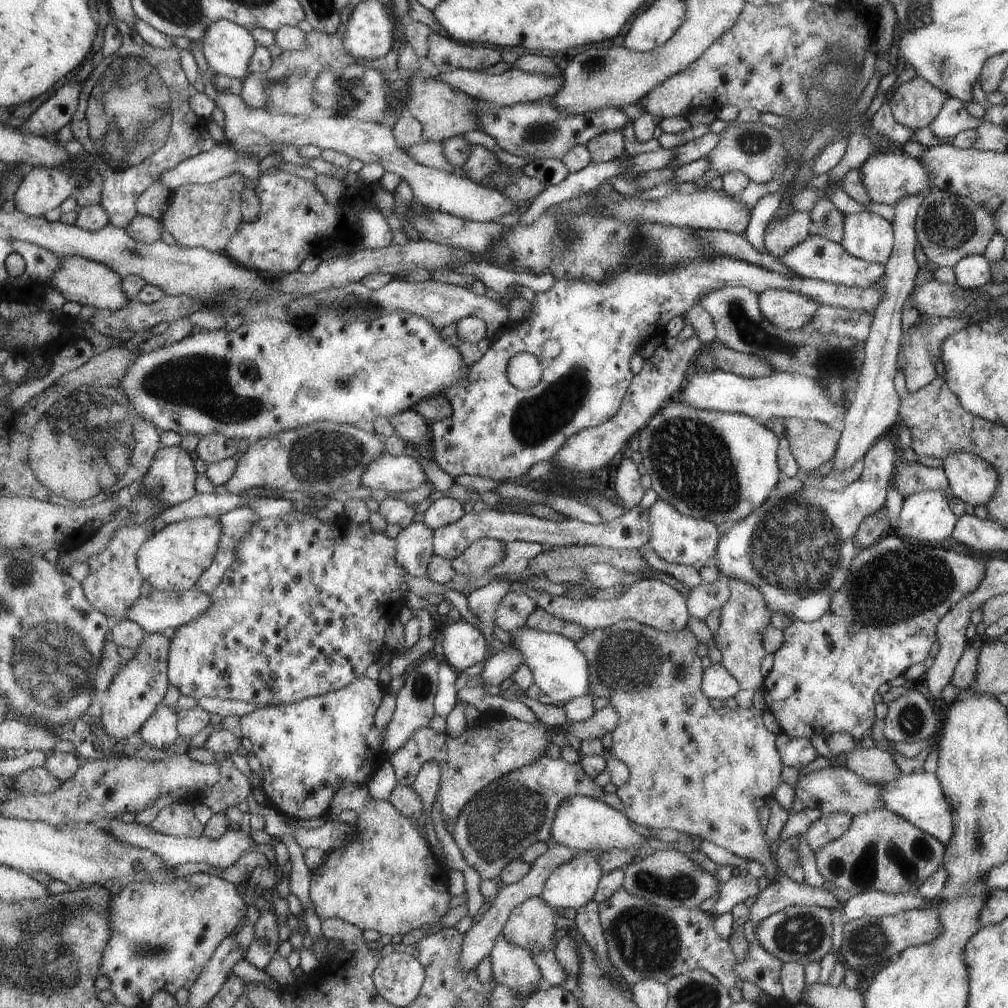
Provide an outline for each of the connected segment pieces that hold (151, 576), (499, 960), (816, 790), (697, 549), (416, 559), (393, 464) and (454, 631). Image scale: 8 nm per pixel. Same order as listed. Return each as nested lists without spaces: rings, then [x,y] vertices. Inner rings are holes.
[[[197,517],[171,523],[139,550],[139,572],[153,589],[161,592],[193,589],[215,561],[222,537],[221,517]]]
[[[501,933],[497,934],[493,948],[489,952],[489,973],[498,986],[507,986],[519,996],[523,1004],[531,994],[542,985],[539,968],[535,966],[530,954],[509,944]]]
[[[832,764],[817,772],[801,776],[794,786],[794,798],[802,802],[802,807],[819,810],[822,815],[837,812],[853,815],[883,807],[879,800],[878,785],[870,784],[869,781],[859,778],[857,774],[853,774],[844,767],[834,767]]]
[[[661,500],[653,502],[649,512],[649,541],[646,543],[661,560],[678,565],[690,566],[697,572],[717,552],[717,528],[715,523],[703,518],[695,519],[679,514],[670,503]]]
[[[422,522],[403,529],[397,539],[397,562],[412,577],[429,578],[429,564],[435,556],[434,531]]]
[[[385,453],[373,460],[369,470],[363,474],[363,487],[373,490],[408,492],[425,483],[429,480],[423,466],[405,453],[398,456]]]
[[[460,619],[442,631],[438,638],[444,646],[445,660],[458,672],[487,658],[487,640],[473,624]]]

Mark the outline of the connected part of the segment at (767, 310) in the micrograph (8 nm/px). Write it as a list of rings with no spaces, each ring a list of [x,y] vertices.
[[[772,289],[760,293],[759,310],[777,328],[781,330],[798,330],[804,327],[821,306],[815,298],[797,294],[791,290]]]

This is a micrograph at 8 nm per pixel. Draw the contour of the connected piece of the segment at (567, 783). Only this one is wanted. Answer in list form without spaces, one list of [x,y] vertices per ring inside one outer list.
[[[539,756],[535,762],[492,781],[482,793],[477,794],[459,814],[453,830],[454,840],[461,848],[467,862],[481,874],[482,880],[493,879],[511,862],[521,859],[521,854],[523,850],[527,850],[527,846],[537,842],[552,843],[551,826],[554,824],[555,812],[565,798],[575,795],[601,799],[605,794],[601,787],[595,785],[586,775],[579,763],[569,764],[561,758]]]

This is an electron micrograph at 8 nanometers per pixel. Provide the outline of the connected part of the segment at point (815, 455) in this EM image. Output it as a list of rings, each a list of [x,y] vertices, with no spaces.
[[[782,420],[784,436],[798,469],[808,474],[834,457],[841,432],[817,421]]]

